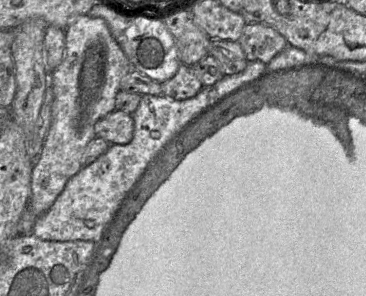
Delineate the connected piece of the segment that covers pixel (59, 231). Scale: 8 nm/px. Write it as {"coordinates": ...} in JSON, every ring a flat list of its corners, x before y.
{"coordinates":[[261,61,248,62,242,72,224,75,214,84,203,86,195,96,183,100,164,95,142,95,137,109,132,113,132,140,128,144,110,144,105,153,73,175,52,206,36,218,32,234,50,241,96,242,125,193,161,146,206,107,265,70,266,64]]}

